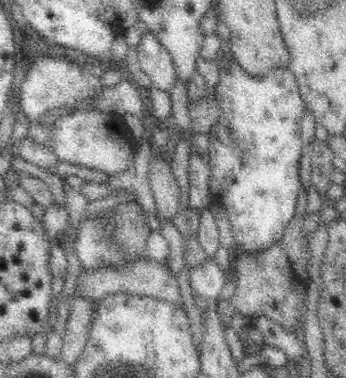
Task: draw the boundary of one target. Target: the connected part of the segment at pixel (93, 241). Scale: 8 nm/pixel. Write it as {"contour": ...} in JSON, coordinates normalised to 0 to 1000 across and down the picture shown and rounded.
{"contour":[[[240,574],[214,656],[231,706],[246,717],[350,701],[344,664],[332,653],[315,653],[309,632],[298,632],[298,574],[269,585],[246,585]]]}

